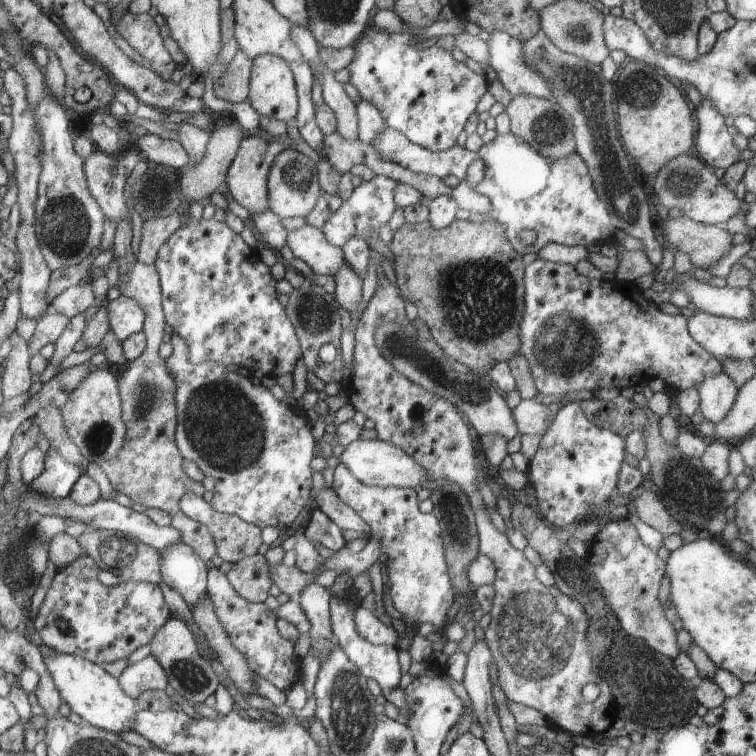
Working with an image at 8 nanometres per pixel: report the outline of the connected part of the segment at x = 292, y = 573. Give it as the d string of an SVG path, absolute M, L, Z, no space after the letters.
M279 563L276 566L270 566L270 578L281 592L287 594L291 599L297 599L302 596L302 590L308 584L315 582L318 577L316 574L302 572L300 568L286 567Z

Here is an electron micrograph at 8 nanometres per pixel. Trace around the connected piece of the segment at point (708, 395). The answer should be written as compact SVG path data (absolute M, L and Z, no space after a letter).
M720 372L712 378L706 378L700 386L699 392L699 408L702 416L712 424L722 422L728 412L732 409L732 404L736 400L738 387L728 374Z

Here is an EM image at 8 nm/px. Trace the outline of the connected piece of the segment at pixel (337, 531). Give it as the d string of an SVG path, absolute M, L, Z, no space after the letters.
M315 507L304 534L314 542L314 545L320 544L337 553L347 544L342 535L342 528L338 528L330 518L326 518L324 512Z

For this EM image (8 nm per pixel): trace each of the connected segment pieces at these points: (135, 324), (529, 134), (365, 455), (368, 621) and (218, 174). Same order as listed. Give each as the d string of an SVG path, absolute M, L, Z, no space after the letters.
M121 295L116 300L108 302L106 308L110 330L116 334L116 339L120 343L132 334L144 330L146 314L136 300Z
M518 94L512 98L505 110L510 117L512 134L516 134L518 138L524 138L534 150L545 155L546 158L559 160L576 151L576 131L573 126L573 118L553 100Z
M359 439L346 446L343 451L340 462L365 485L421 489L422 484L428 480L426 470L418 462L414 462L414 458L387 441Z
M359 606L356 609L354 622L357 623L358 634L362 634L362 638L366 638L368 642L396 646L399 640L398 632L392 628L392 625L384 624L370 609Z
M233 120L232 124L224 124L218 128L212 129L208 145L206 146L206 156L200 164L196 164L190 170L182 170L180 176L179 186L182 196L186 198L187 202L198 202L203 206L208 204L208 196L214 192L221 191L227 180L227 169L230 164L235 160L240 148L240 142L244 142L248 134Z

